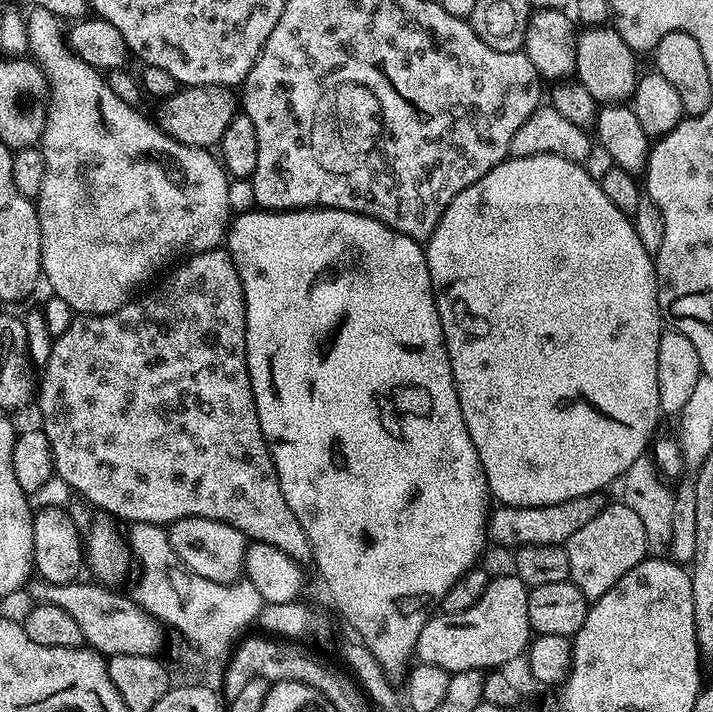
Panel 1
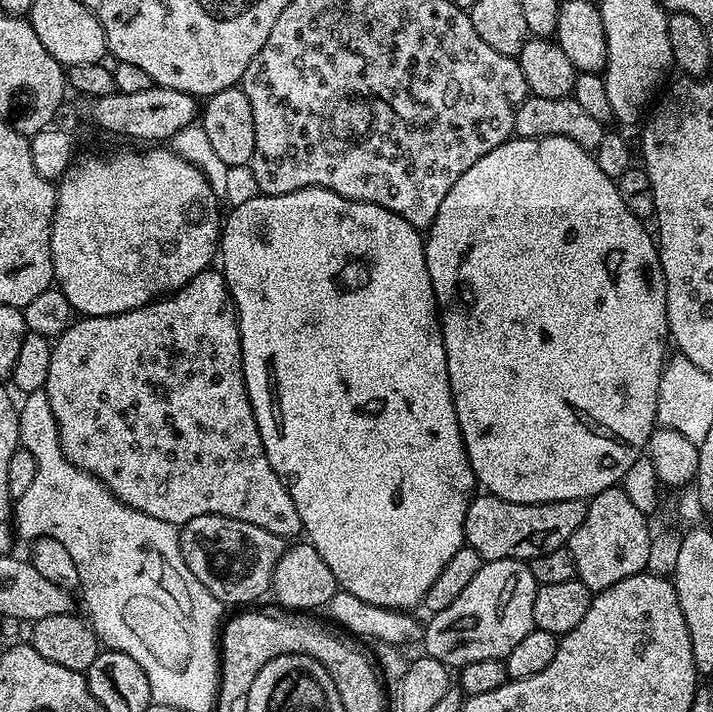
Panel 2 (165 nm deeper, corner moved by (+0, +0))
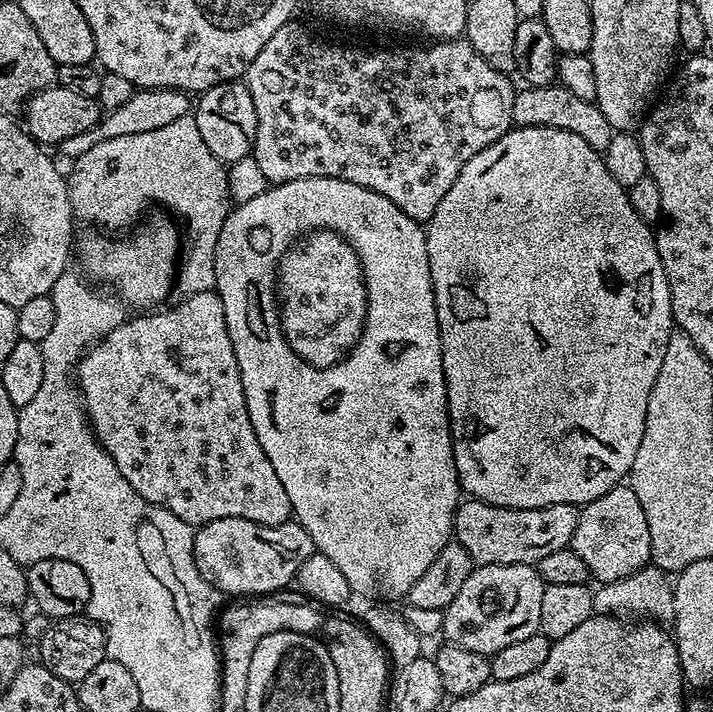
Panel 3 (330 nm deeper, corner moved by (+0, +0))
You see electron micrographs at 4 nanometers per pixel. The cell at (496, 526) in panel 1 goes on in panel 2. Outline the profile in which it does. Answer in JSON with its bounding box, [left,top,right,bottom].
[464,494,587,562]

